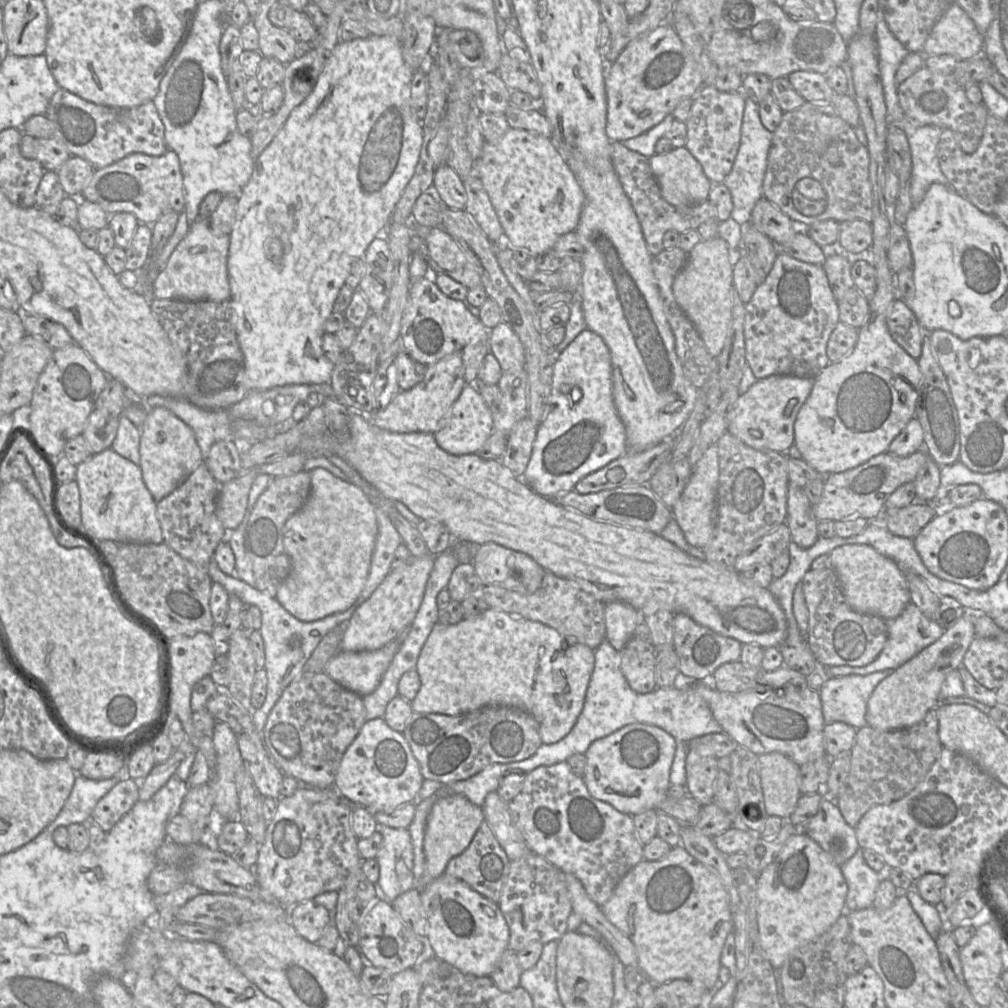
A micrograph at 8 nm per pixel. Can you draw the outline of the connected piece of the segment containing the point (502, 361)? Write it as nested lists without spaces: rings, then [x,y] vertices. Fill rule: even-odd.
[[[503,321],[489,330],[489,351],[495,356],[503,373],[525,369],[525,350],[513,329]]]

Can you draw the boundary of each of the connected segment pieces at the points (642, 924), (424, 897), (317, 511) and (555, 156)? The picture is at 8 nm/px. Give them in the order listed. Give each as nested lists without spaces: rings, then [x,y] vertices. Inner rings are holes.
[[[682,845],[672,847],[670,852],[660,860],[639,862],[633,867],[615,887],[611,898],[601,906],[605,917],[626,935],[635,945],[638,956],[638,968],[655,985],[661,985],[673,980],[688,980],[705,987],[713,992],[719,985],[719,970],[721,968],[721,952],[729,933],[733,931],[733,912],[730,905],[730,898],[719,877],[706,865],[692,857]]]
[[[446,873],[430,882],[420,892],[420,899],[428,920],[427,944],[434,956],[465,975],[489,977],[503,952],[509,949],[510,931],[498,905]]]
[[[315,468],[309,473],[309,496],[283,526],[283,546],[290,558],[291,570],[275,596],[283,608],[303,622],[312,622],[343,612],[353,605],[367,580],[378,533],[374,506],[360,488],[335,477],[323,468]]]
[[[510,127],[498,143],[484,144],[482,154],[474,161],[473,167],[496,211],[507,245],[525,248],[534,256],[539,256],[550,252],[561,235],[576,230],[585,205],[585,195],[575,175],[552,145],[550,138]]]

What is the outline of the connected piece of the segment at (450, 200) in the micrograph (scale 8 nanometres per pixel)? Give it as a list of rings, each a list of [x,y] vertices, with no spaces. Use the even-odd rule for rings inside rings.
[[[442,164],[436,168],[432,191],[443,206],[453,210],[464,210],[467,193],[464,183],[455,170]]]

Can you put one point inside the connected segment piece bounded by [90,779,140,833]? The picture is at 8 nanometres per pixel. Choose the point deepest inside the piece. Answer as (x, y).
(123, 796)

